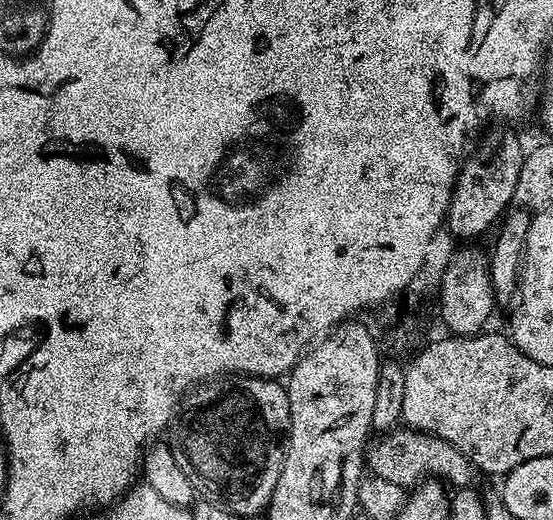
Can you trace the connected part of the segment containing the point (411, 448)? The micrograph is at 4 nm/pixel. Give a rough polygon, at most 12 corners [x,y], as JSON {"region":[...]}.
{"region":[[396,428],[365,466],[404,488],[428,479],[467,488],[477,471],[435,434]]}

